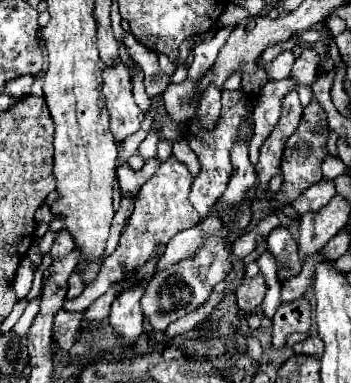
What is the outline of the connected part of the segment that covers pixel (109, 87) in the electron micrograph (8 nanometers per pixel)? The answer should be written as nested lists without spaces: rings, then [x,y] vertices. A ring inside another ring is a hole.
[[[122,58],[114,60],[112,66],[104,68],[102,92],[110,114],[110,130],[114,134],[114,140],[126,140],[128,136],[136,134],[144,112],[134,102],[130,70]]]

